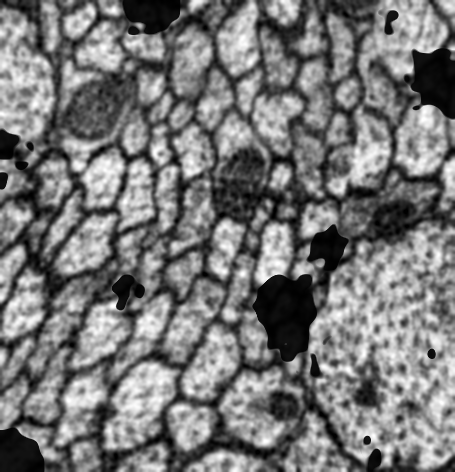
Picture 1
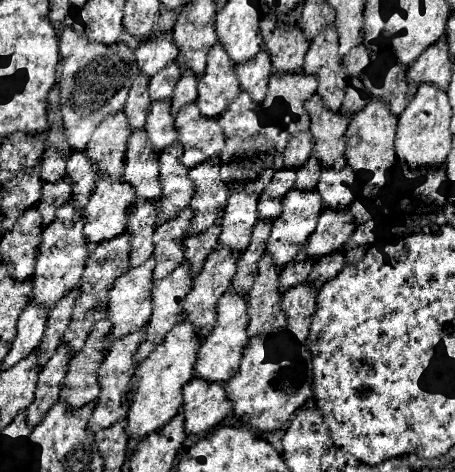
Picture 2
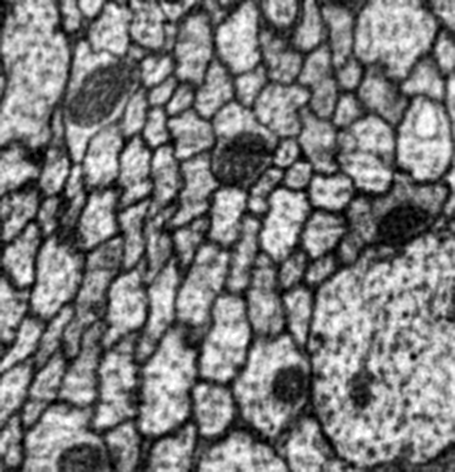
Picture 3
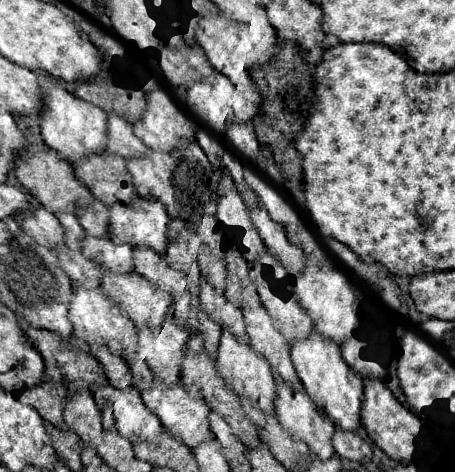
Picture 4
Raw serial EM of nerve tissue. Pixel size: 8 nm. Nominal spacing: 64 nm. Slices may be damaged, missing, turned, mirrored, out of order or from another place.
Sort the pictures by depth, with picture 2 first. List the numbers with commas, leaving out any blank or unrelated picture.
2, 3, 1, 4

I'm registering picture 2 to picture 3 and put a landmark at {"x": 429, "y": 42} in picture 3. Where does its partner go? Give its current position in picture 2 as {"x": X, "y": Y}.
{"x": 438, "y": 36}

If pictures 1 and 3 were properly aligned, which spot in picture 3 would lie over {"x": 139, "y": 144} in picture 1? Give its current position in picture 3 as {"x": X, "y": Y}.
{"x": 132, "y": 132}

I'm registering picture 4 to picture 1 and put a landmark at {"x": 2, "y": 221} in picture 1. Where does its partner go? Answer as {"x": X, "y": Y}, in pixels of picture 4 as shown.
{"x": 75, "y": 417}

